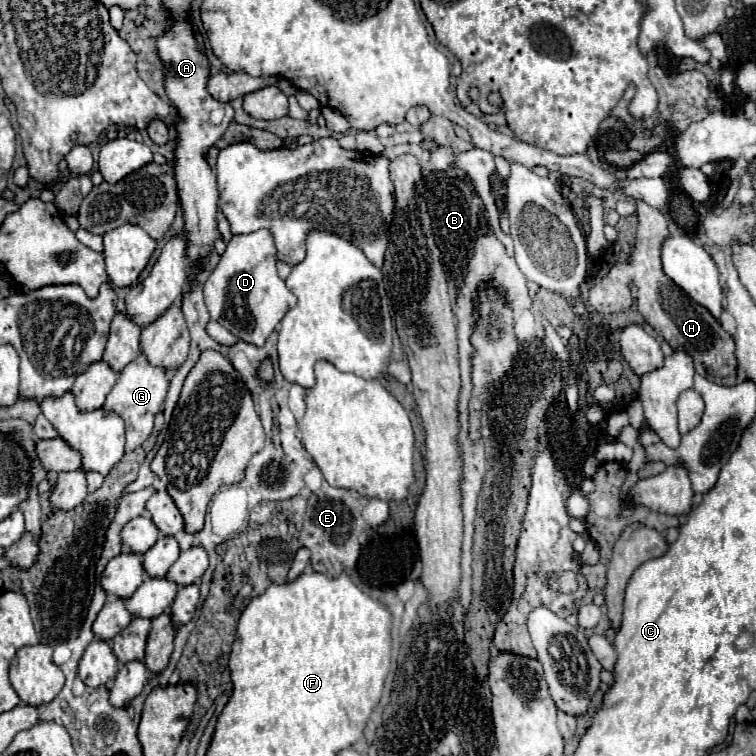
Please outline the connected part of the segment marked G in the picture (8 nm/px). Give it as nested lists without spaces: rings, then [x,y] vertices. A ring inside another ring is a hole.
[[[140,354],[136,360],[132,360],[118,376],[118,382],[110,390],[104,402],[104,410],[118,414],[124,424],[126,424],[126,452],[134,452],[138,446],[142,446],[148,436],[152,434],[154,426],[154,416],[164,404],[168,392],[168,380],[166,380],[166,370],[164,368],[154,368],[148,364],[144,354]]]

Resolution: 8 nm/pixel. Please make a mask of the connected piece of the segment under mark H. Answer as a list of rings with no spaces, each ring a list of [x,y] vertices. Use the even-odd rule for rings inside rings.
[[[636,202],[638,210],[638,234],[636,234],[636,250],[628,264],[616,264],[596,286],[590,288],[590,306],[596,312],[608,314],[608,302],[612,308],[620,310],[620,290],[628,290],[628,284],[634,282],[638,288],[638,310],[646,318],[646,322],[674,348],[684,350],[696,358],[696,368],[706,368],[706,378],[722,384],[736,386],[736,358],[734,358],[734,340],[720,322],[698,302],[688,298],[664,272],[660,262],[660,246],[664,236],[668,236],[666,218],[658,208],[652,208],[644,202]],[[610,296],[610,298],[608,298]],[[618,302],[618,304],[616,304]]]

